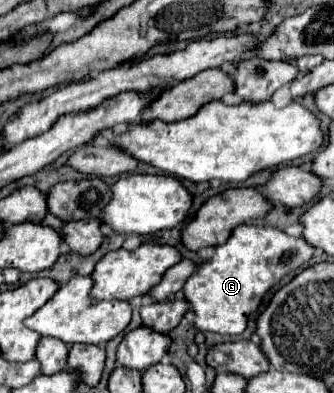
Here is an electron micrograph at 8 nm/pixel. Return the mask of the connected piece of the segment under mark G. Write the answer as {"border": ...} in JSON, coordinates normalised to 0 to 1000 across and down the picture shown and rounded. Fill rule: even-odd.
{"border":[[[722,570],[692,606],[644,631],[626,667],[608,667],[554,718],[554,758],[584,789],[584,835],[650,850],[716,855],[740,835],[740,809],[775,789],[787,753],[835,723],[853,697],[889,692],[943,651],[943,626],[805,575]]]}

